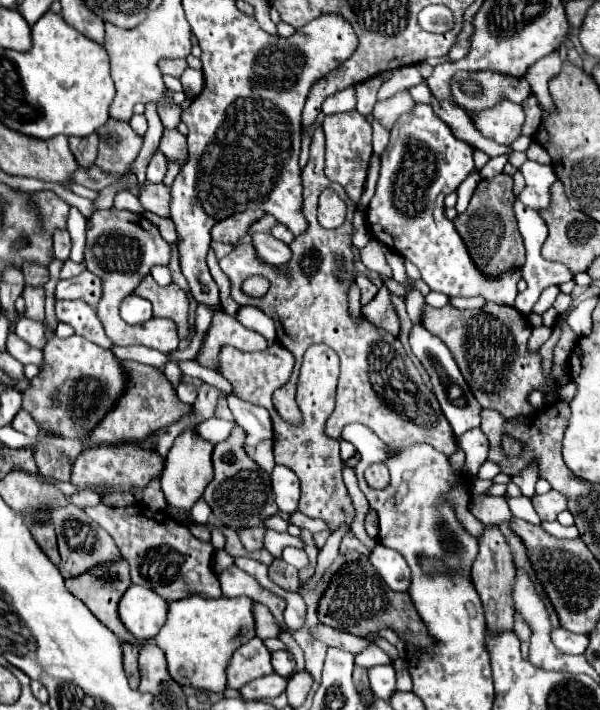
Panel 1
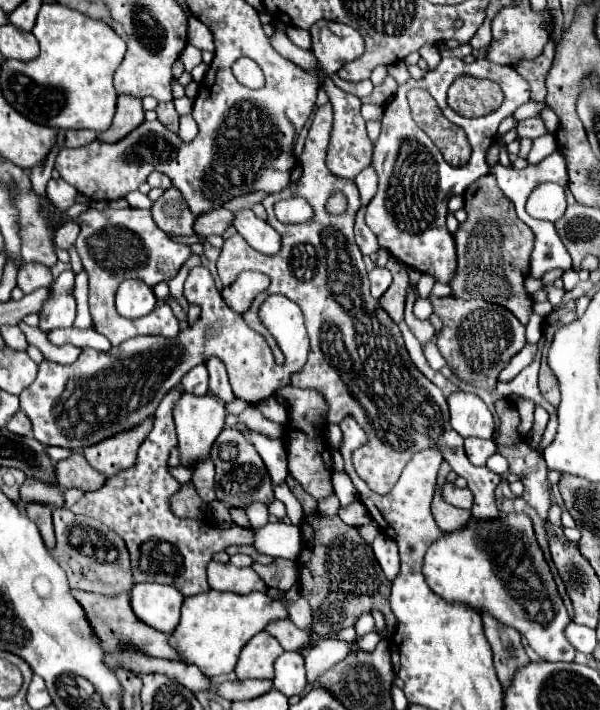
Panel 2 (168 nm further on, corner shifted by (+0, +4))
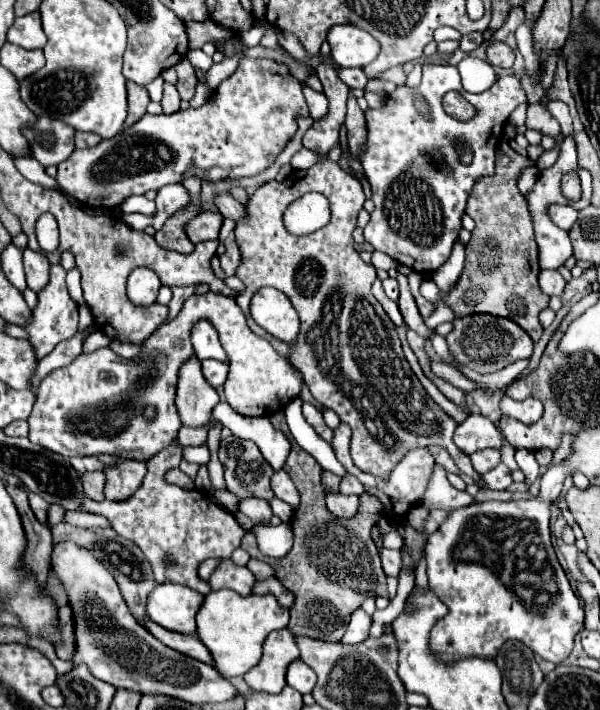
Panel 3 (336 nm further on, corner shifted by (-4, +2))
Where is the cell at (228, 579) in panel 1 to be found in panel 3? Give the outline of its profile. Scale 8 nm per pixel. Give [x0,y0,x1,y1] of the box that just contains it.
[207,560,255,596]

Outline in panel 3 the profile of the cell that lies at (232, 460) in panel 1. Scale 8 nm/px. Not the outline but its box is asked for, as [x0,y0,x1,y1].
[219,434,275,498]

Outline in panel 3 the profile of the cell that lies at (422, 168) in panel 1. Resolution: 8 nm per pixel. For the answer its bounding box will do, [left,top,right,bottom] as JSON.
[359,64,527,272]

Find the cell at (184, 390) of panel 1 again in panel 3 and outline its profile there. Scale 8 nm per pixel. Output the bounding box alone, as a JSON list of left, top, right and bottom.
[203,360,229,386]

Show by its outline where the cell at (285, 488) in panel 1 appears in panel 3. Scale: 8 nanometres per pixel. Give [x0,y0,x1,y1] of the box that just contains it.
[213,402,289,470]

